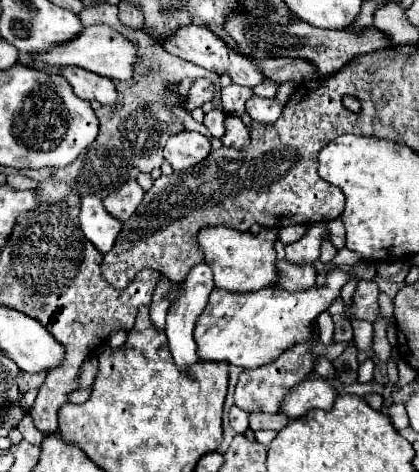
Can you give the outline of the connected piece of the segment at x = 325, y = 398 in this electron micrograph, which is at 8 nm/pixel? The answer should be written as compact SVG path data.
M311 377L289 389L285 401L281 403L279 413L283 413L289 421L293 421L297 417L303 417L311 409L331 409L335 397L337 393L325 379Z

